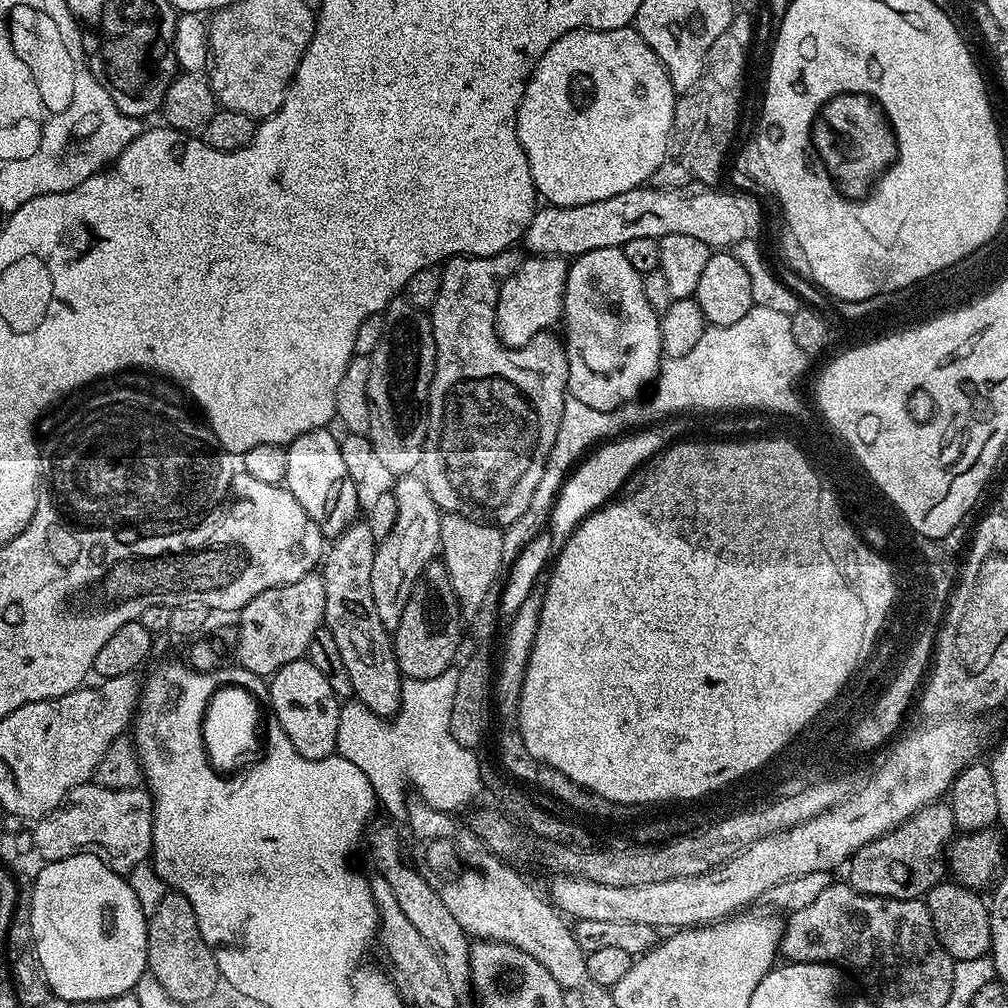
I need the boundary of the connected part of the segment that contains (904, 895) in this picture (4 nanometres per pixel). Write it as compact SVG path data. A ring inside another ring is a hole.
M951 803L928 804L905 824L899 824L894 830L853 852L846 864L846 882L854 890L871 896L899 900L927 897L928 891L945 879L946 857L957 832Z

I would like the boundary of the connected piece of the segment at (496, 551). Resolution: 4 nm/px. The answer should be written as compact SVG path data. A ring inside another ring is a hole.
M446 512L440 517L440 552L442 563L450 574L450 586L454 586L454 594L460 603L460 611L465 617L471 618L486 594L490 585L501 579L500 567L505 567L502 558L502 542L504 533L497 525L479 520L471 516L461 516L459 512Z

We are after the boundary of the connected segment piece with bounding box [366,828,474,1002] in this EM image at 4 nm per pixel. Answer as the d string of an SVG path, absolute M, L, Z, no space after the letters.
M376 828L366 836L368 852L372 855L372 864L375 871L390 882L390 890L394 890L394 898L398 898L398 906L402 906L402 914L410 922L414 922L414 930L426 938L430 950L440 956L442 966L446 970L446 978L450 978L450 986L454 986L457 1001L472 1000L474 989L472 986L472 971L468 965L470 940L462 926L458 924L453 914L446 908L439 895L429 886L426 878L409 861L404 861L404 848L400 845L400 836L392 828Z

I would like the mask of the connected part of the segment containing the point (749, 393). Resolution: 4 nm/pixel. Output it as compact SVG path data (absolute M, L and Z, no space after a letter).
M754 306L741 320L734 322L734 326L718 326L717 328L711 326L705 327L702 338L694 345L694 350L690 350L690 354L682 354L682 358L661 359L660 370L656 373L654 387L651 389L651 392L653 392L652 401L648 404L649 410L656 416L664 416L662 418L672 418L680 414L676 412L692 412L695 408L700 412L716 412L715 414L723 413L725 410L764 410L762 408L769 408L772 412L787 414L790 406L794 405L792 380L796 380L800 376L805 375L807 368L804 367L810 364L809 357L805 356L802 350L798 350L798 342L794 342L794 334L790 331L791 321L791 315Z

